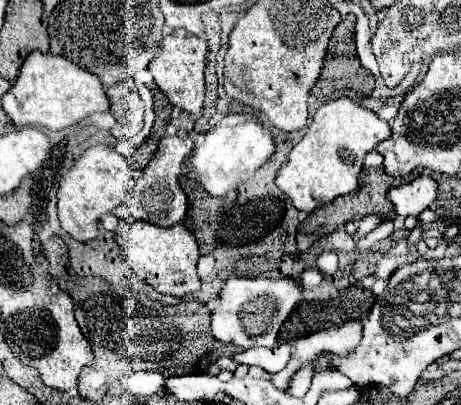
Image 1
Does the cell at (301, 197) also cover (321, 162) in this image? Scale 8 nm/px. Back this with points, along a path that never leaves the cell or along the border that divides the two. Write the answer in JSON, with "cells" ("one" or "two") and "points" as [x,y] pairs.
{"cells":"one","points":[[307,178]]}

